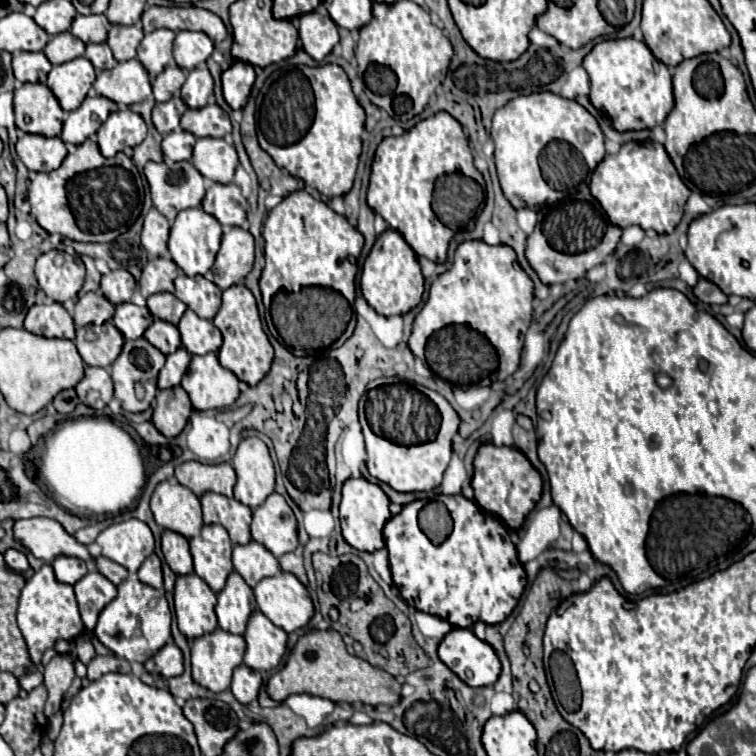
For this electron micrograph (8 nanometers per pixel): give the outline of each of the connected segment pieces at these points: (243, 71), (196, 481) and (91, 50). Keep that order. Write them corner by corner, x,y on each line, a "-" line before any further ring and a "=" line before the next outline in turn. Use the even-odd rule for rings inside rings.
234,62
224,74
222,74
222,88
224,98
232,110
242,110
250,98
254,84
254,66
246,62
=
182,462
176,466
176,478
182,486
190,488
196,496
204,492
216,492
222,496
232,496
236,482
234,468
230,464
202,464
202,462
=
102,42
102,44
88,44
84,56
94,64
94,68
98,72
100,70
110,70
110,68
114,68
114,64
118,64
114,60
112,50
110,50
110,46
106,42

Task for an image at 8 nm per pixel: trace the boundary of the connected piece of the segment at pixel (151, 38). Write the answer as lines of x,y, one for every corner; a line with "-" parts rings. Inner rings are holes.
160,28
144,36
144,40
138,46
138,60
148,70
150,78
158,76
170,62
172,62
172,44
174,44
174,32

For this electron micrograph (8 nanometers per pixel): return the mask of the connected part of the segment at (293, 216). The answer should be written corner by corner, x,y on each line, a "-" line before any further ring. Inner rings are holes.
306,190
292,192
274,210
268,212
262,230
266,238
264,256
266,266
260,277
262,301
267,310
272,298
280,290
298,292
306,286
322,286
340,292
350,304
356,296
356,272
358,258
364,246
362,234
348,224
344,216
338,216
326,202
312,198

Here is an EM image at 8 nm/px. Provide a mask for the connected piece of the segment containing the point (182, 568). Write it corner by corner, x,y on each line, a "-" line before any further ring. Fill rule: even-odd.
162,530
162,554
174,574
192,572
192,556
188,550
188,540
172,530

